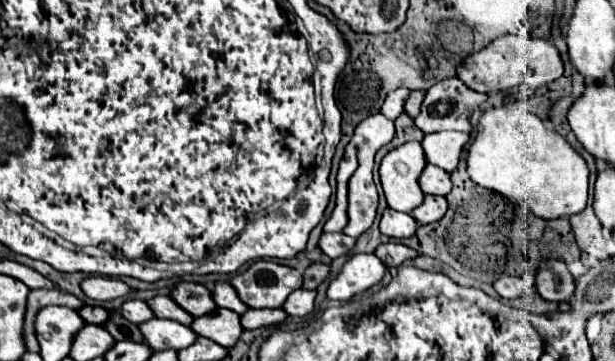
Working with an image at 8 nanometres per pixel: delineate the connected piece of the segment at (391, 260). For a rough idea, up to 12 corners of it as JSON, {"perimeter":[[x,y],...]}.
{"perimeter":[[380,244],[374,252],[388,268],[418,256],[398,244]]}

